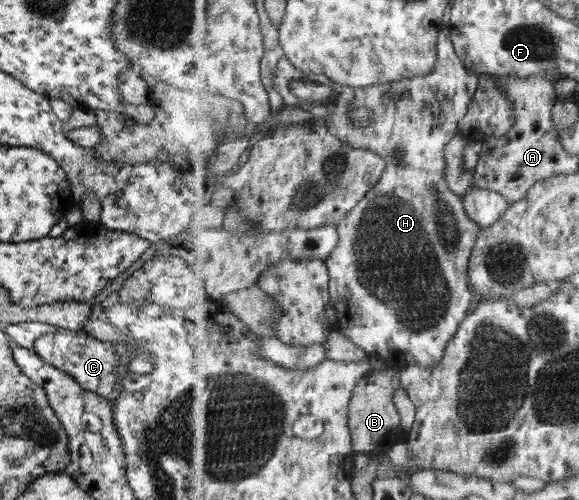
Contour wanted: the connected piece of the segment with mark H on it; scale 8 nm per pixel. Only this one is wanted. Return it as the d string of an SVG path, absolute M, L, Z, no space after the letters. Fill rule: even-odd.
M442 27L439 33L439 43L437 44L439 59L434 71L430 75L415 76L407 78L400 82L391 82L381 86L372 86L368 88L350 89L340 85L338 91L342 97L350 95L352 105L337 105L342 107L340 119L346 121L346 115L350 110L361 110L368 108L369 114L365 116L368 123L372 126L367 128L357 128L350 125L348 121L348 141L357 148L364 148L375 151L382 159L386 160L386 169L382 174L381 182L346 216L346 219L339 220L336 225L339 233L339 242L336 249L325 259L329 269L330 283L329 290L331 293L331 305L337 311L337 321L334 329L344 332L356 345L359 345L364 351L367 351L371 357L380 359L381 362L387 363L392 368L403 370L408 366L420 366L422 368L431 368L437 366L445 357L445 351L449 343L453 341L454 335L465 321L470 307L472 307L472 291L470 291L471 279L469 278L470 256L473 254L474 246L484 227L476 223L468 214L465 203L460 195L456 195L448 185L446 185L445 169L447 166L446 156L444 153L446 145L457 135L461 135L458 124L462 118L468 114L469 102L473 100L474 94L478 92L480 85L480 75L471 71L465 64L456 57L454 47L452 47L452 37L450 37L450 27Z

